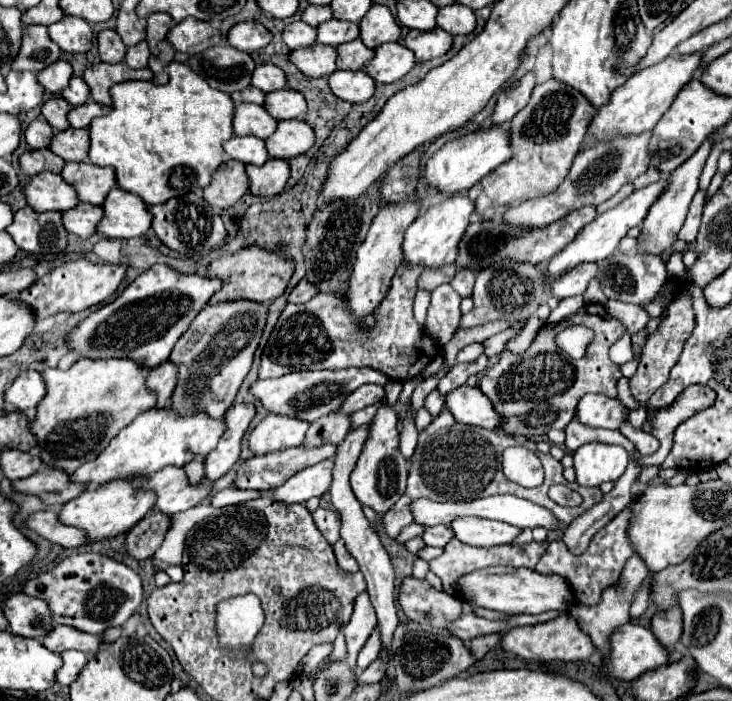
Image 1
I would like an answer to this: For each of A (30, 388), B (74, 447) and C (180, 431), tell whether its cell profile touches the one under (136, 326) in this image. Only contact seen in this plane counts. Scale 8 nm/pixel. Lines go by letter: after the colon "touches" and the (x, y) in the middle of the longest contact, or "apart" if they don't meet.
A: apart
B: touches (116, 357)
C: apart

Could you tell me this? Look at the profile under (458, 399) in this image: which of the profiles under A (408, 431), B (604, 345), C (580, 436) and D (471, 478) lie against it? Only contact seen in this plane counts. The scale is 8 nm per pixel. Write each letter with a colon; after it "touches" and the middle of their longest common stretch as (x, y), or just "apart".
A: apart
B: touches (491, 404)
C: apart
D: touches (468, 424)

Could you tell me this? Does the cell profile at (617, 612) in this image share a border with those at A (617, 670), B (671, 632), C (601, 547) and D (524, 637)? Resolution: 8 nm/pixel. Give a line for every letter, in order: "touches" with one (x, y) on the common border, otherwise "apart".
A: touches (610, 637)
B: apart
C: touches (607, 587)
D: touches (583, 631)

